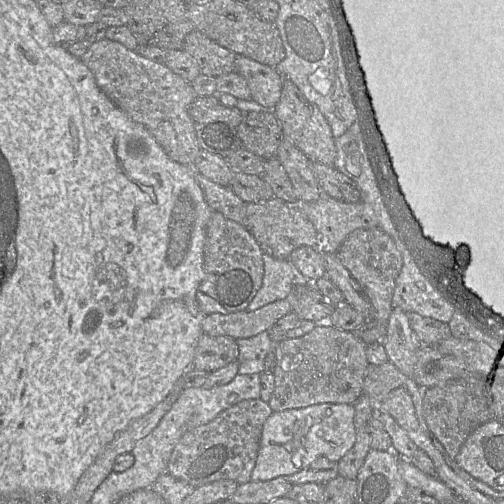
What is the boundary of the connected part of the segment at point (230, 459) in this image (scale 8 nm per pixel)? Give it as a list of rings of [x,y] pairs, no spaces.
[[[261,398],[248,399],[222,411],[207,424],[187,431],[173,449],[167,472],[195,488],[217,480],[233,480],[238,485],[251,481],[262,429],[273,413]]]

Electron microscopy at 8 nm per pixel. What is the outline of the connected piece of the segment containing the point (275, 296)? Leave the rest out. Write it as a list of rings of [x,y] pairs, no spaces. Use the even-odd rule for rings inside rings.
[[[263,253],[263,265],[262,285],[246,309],[249,312],[263,307],[265,303],[285,299],[295,285],[308,283],[288,260]]]

